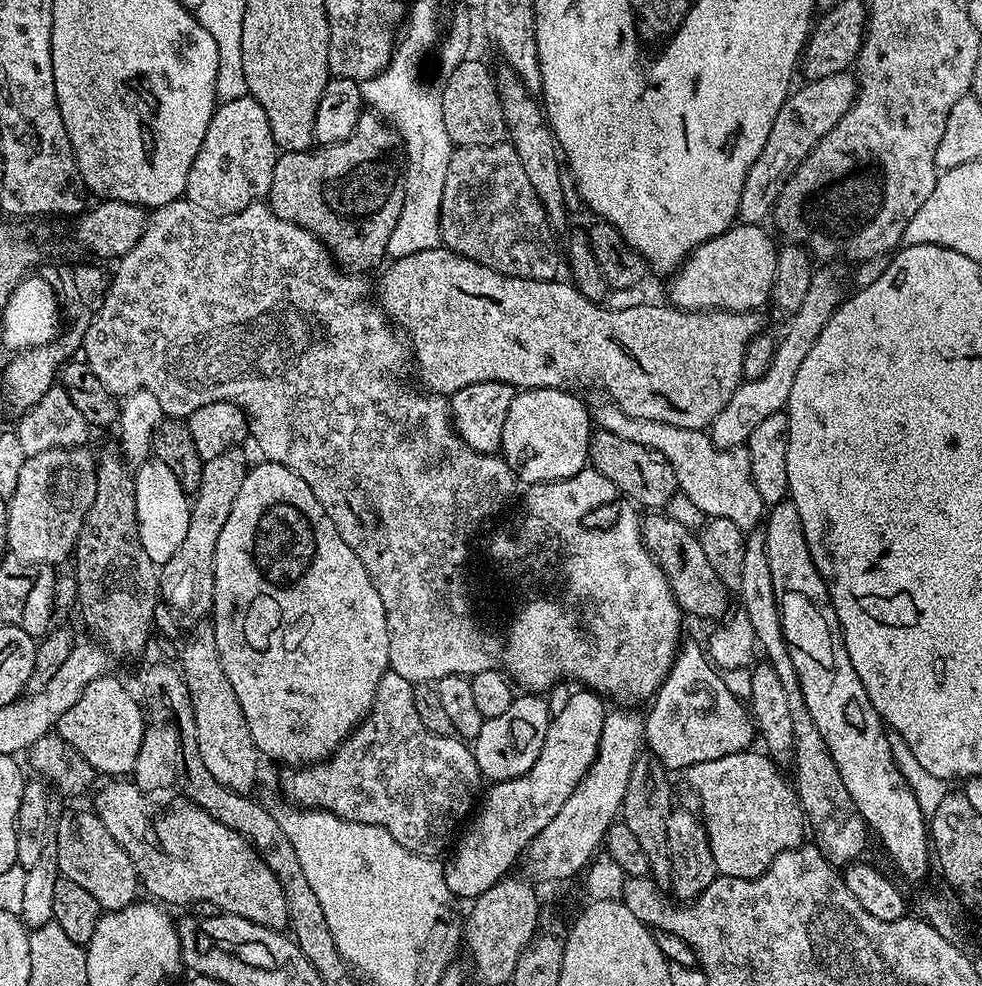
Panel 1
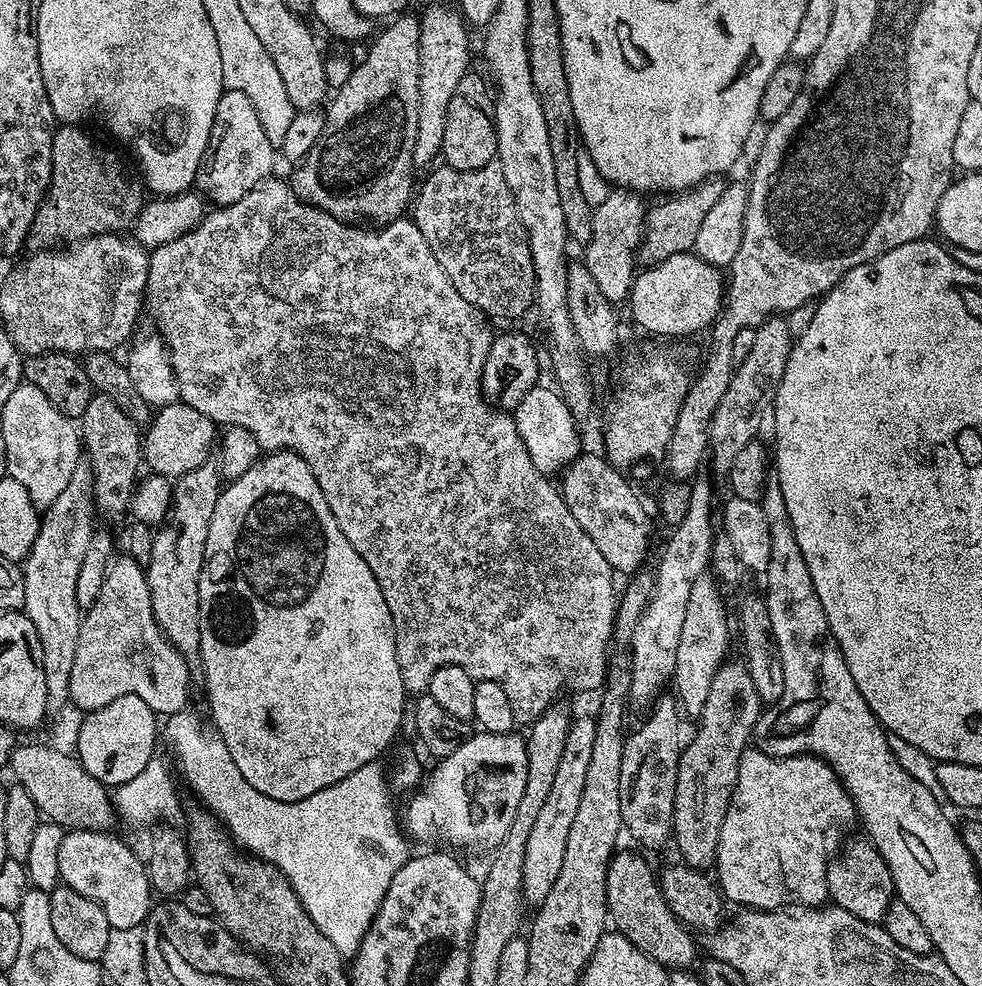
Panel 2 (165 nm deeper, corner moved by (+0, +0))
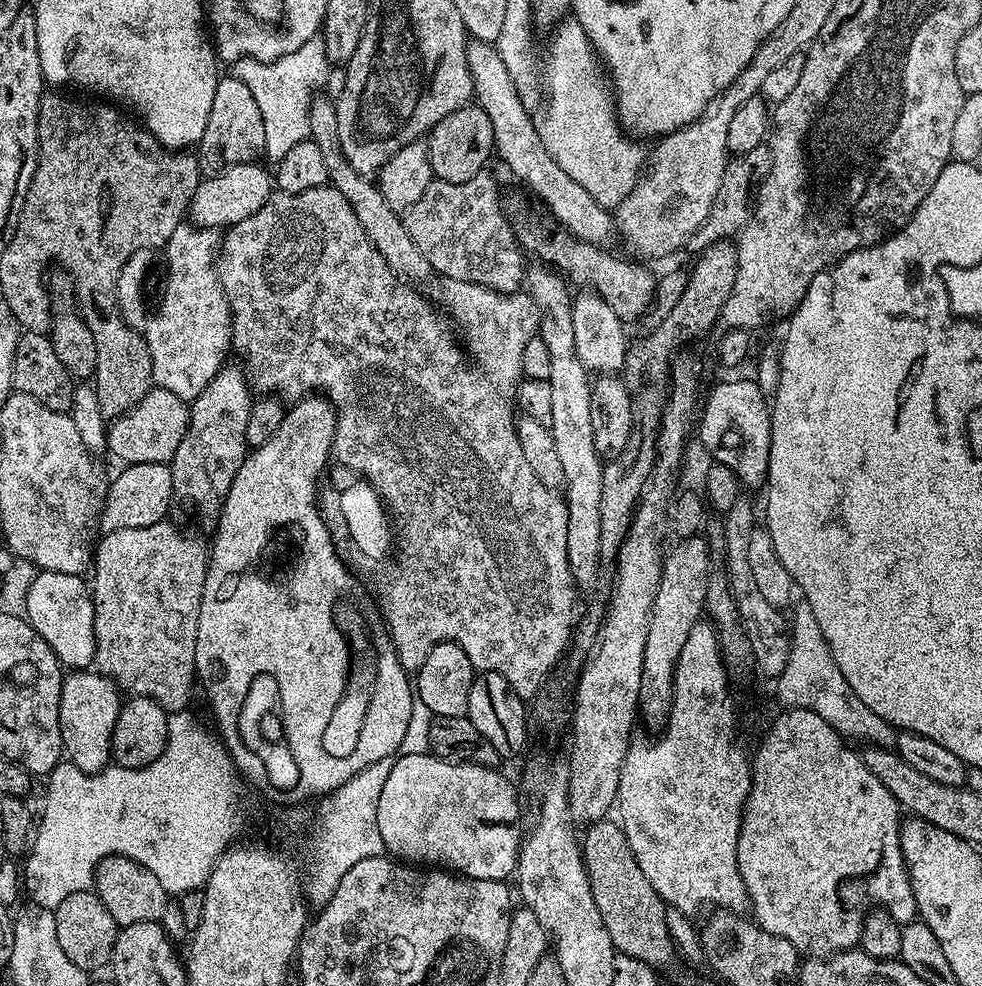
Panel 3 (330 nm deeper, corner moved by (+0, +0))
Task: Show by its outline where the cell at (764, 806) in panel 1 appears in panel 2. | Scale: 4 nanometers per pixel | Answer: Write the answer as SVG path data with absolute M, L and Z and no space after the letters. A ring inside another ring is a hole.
M752 746L742 754L738 766L738 778L732 791L732 797L726 810L726 818L722 822L722 830L718 838L718 850L716 851L716 862L714 865L714 876L718 881L718 887L725 899L736 904L745 904L743 907L748 910L759 910L761 912L775 912L787 909L789 906L820 906L829 899L828 883L826 874L830 861L837 855L842 841L845 839L844 828L848 828L857 819L858 813L850 794L844 788L844 784L836 776L826 761L819 756L805 754L803 756L768 756L759 748Z

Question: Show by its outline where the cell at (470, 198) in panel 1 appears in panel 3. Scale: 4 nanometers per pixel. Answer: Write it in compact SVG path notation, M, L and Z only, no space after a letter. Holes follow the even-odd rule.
M479 172L470 182L433 179L403 221L414 246L426 254L433 273L495 292L518 292L526 280L526 256L508 223L500 188L490 173Z

